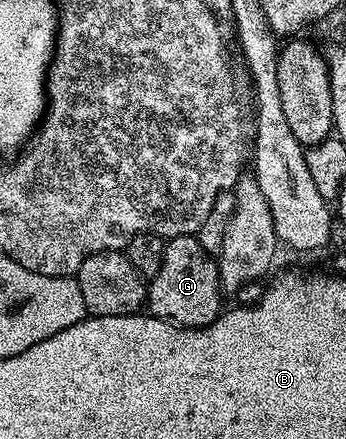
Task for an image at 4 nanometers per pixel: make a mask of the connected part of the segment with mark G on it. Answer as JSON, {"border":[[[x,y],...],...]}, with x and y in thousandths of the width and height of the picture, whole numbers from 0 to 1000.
{"border":[[[523,533],[514,542],[494,542],[480,551],[474,592],[462,601],[462,620],[428,642],[428,706],[442,722],[491,733],[500,743],[523,743],[543,752],[575,752],[581,743],[607,743],[630,718],[645,713],[642,679],[647,663],[630,626],[630,599],[572,554],[569,540]]]}

